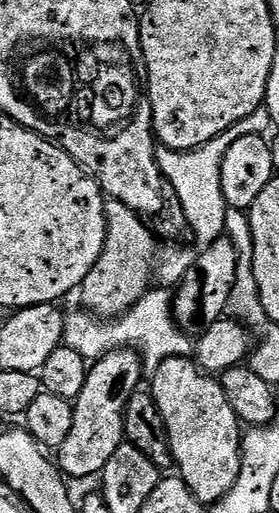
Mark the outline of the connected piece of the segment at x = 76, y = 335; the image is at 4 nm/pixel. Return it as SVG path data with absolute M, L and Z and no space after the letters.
M167 288L149 290L127 314L114 320L106 320L82 309L72 312L69 310L64 319L63 344L82 353L89 361L100 359L116 350L130 348L140 354L145 370L150 373L154 373L169 359L193 358L196 343L177 325L172 311L173 297L173 292Z

